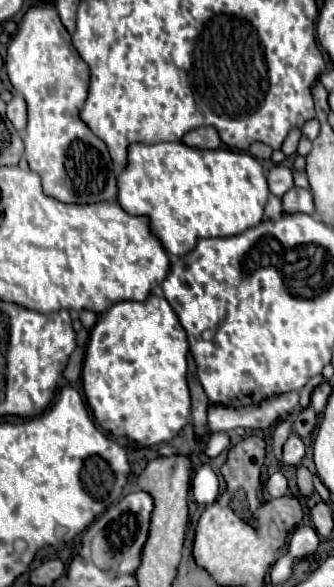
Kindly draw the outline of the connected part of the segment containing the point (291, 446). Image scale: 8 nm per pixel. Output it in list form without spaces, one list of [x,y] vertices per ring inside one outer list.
[[[292,432],[284,444],[284,456],[282,456],[284,464],[298,466],[302,462],[304,454],[306,454],[306,444],[302,442],[302,438],[296,432]]]

